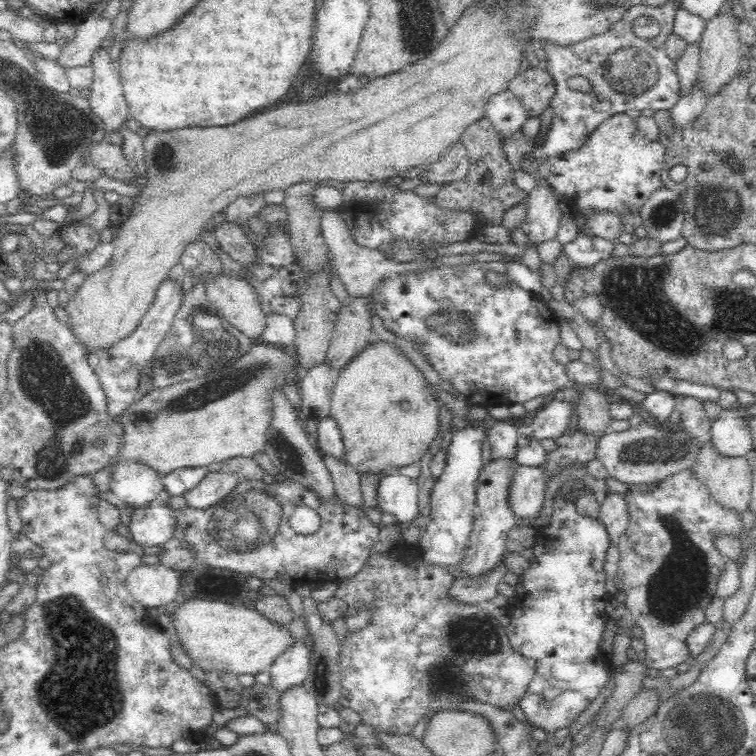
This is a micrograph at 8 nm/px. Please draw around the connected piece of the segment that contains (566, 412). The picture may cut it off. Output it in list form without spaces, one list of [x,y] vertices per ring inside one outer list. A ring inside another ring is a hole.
[[[554,399],[543,409],[536,411],[536,416],[530,426],[533,428],[533,438],[536,441],[544,438],[556,438],[568,433],[567,426],[569,418],[576,409],[576,399],[558,400]]]

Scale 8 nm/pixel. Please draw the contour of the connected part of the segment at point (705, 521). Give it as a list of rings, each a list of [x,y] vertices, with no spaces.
[[[688,469],[682,470],[668,476],[665,479],[659,481],[659,486],[656,487],[652,492],[639,493],[632,492],[630,495],[630,520],[628,527],[625,529],[624,534],[620,536],[619,544],[617,547],[620,551],[620,561],[618,562],[618,574],[617,579],[622,582],[622,586],[626,592],[626,600],[624,604],[628,608],[629,613],[632,614],[633,622],[635,625],[640,627],[644,632],[644,638],[639,644],[645,650],[645,660],[644,664],[648,667],[649,672],[655,673],[663,668],[674,668],[678,664],[682,664],[687,658],[689,658],[689,649],[687,648],[687,637],[692,630],[696,629],[698,626],[705,624],[704,614],[708,604],[712,602],[715,597],[716,582],[720,572],[725,568],[727,560],[723,555],[713,547],[711,543],[712,536],[715,533],[728,532],[732,535],[737,535],[739,532],[743,531],[741,520],[735,516],[734,513],[726,513],[721,510],[718,506],[714,506],[713,499],[708,495],[708,490],[706,490],[694,477],[694,473],[688,472]]]

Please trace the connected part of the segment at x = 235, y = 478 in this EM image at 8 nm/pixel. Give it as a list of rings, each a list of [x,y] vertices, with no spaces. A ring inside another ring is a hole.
[[[223,469],[218,473],[208,472],[200,482],[184,494],[189,508],[196,510],[208,510],[215,508],[224,502],[232,494],[240,482],[240,476]]]

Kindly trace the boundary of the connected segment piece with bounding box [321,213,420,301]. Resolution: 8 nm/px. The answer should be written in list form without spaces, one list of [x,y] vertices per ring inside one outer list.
[[[326,213],[321,218],[321,229],[324,242],[329,248],[332,270],[336,272],[340,280],[344,283],[348,301],[350,299],[361,299],[368,297],[373,292],[372,286],[380,280],[384,280],[388,274],[398,271],[412,270],[413,267],[420,266],[420,261],[414,261],[406,264],[396,264],[388,259],[381,250],[372,250],[371,248],[359,245],[355,238],[352,238],[348,225],[342,220],[338,213]]]

